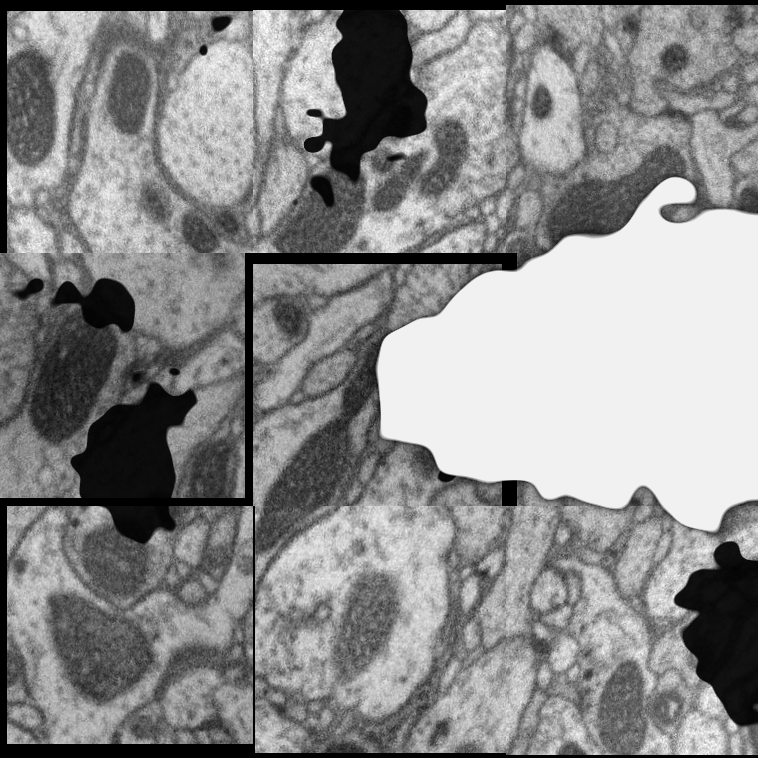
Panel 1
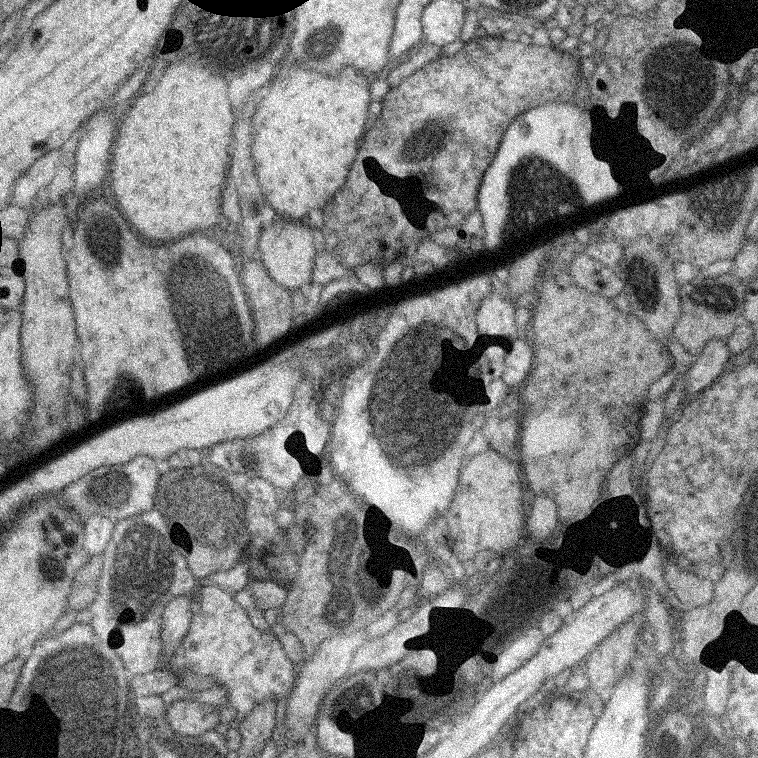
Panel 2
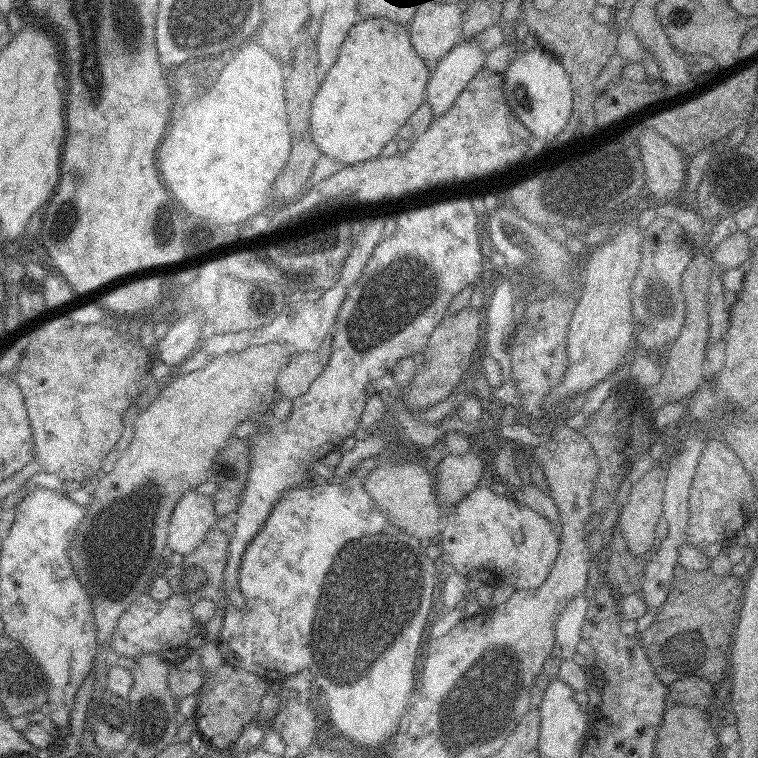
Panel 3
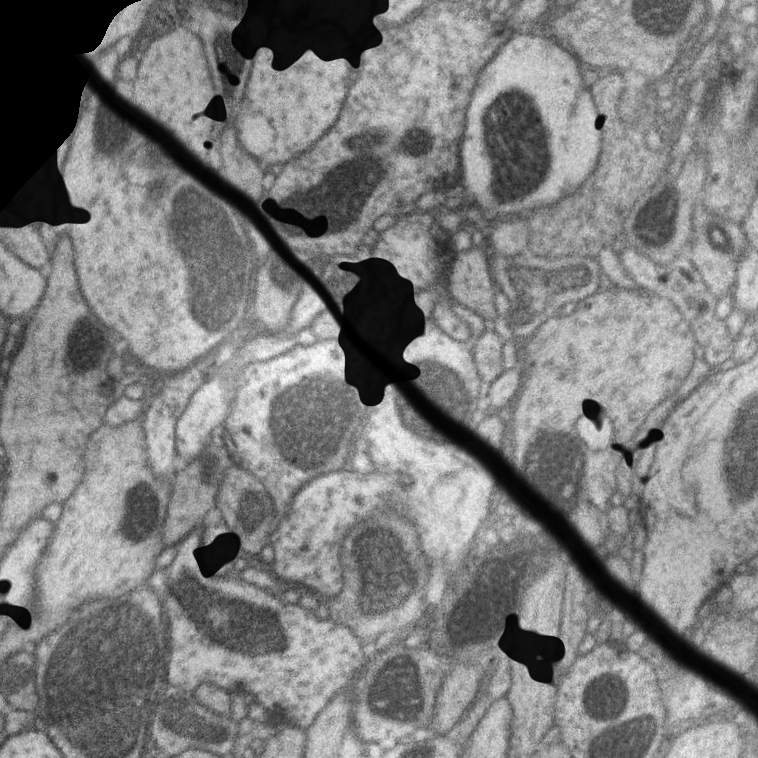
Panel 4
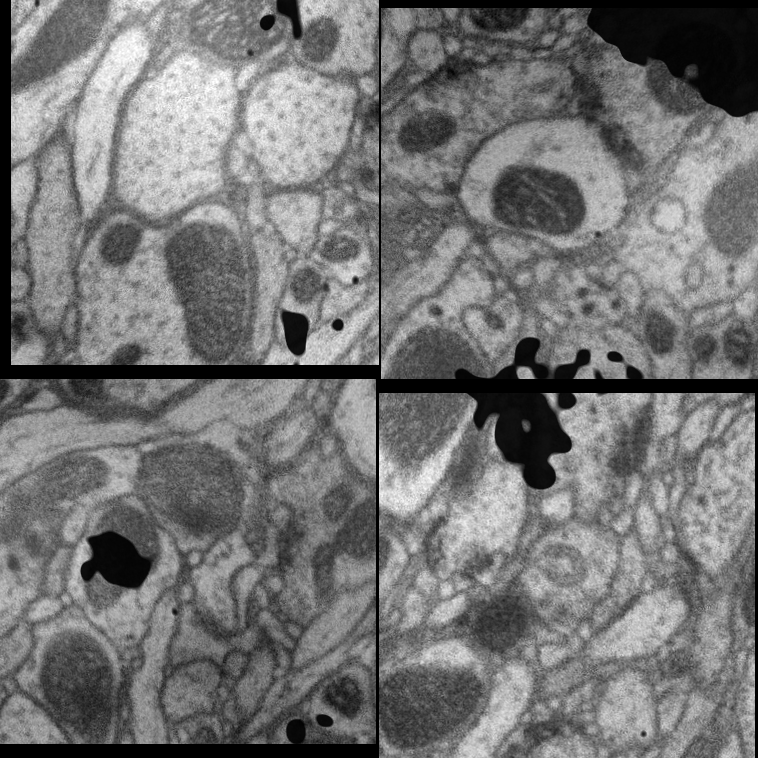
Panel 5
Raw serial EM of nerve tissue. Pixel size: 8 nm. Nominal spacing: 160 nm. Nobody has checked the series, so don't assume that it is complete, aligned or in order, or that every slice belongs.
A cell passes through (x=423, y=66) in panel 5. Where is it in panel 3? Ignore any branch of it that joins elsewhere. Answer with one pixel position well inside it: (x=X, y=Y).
(x=438, y=29)

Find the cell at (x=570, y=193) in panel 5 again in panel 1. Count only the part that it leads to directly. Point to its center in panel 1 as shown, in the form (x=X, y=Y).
(x=553, y=138)

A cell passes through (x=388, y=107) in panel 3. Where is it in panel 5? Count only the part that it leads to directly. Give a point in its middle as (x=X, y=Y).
(x=301, y=119)

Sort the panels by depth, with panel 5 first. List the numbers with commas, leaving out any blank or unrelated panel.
5, 2, 4, 1, 3

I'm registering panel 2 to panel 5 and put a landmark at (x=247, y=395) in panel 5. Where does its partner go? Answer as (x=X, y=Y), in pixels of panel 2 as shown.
(x=251, y=403)

